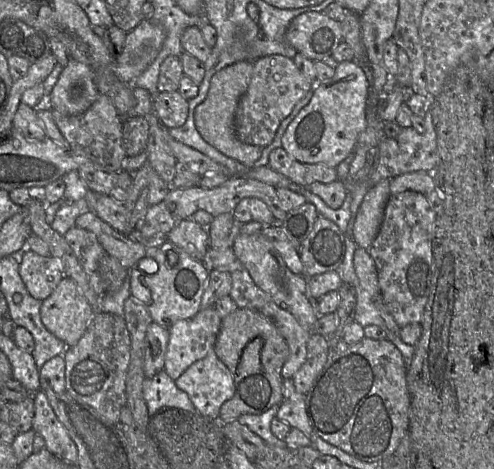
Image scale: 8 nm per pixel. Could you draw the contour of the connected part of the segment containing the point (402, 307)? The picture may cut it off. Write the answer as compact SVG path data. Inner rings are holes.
M411 190L390 195L379 232L368 249L377 269L382 301L400 328L414 322L421 323L429 299L434 273L432 241L436 218L426 195Z

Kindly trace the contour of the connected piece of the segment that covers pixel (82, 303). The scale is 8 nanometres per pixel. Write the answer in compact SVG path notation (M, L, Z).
M67 276L63 277L53 293L43 300L40 306L42 323L67 347L78 342L93 315L92 307L76 283Z

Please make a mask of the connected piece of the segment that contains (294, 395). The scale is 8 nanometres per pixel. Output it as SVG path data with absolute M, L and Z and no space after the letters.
M284 379L283 400L276 417L291 428L296 428L306 436L313 437L313 430L306 413L305 396L296 391L292 379Z

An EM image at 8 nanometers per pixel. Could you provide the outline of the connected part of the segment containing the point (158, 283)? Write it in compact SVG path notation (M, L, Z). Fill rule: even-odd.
M166 239L147 242L145 257L151 257L158 263L158 271L145 274L139 268L139 262L130 269L130 296L147 309L152 321L170 328L177 321L191 318L199 312L210 273L203 263Z

